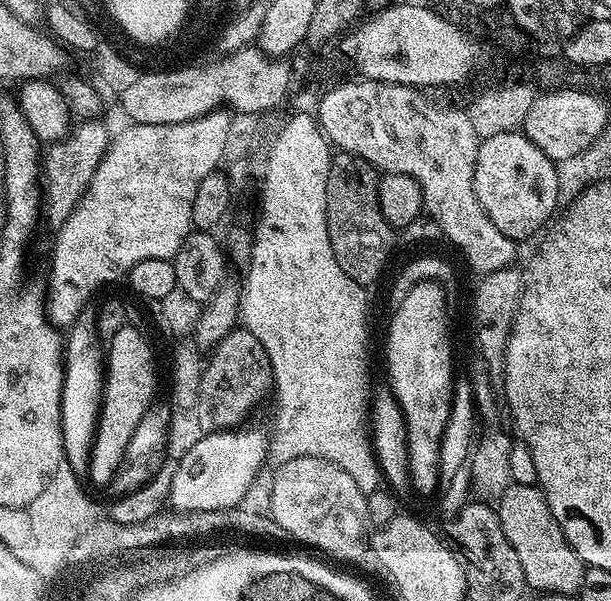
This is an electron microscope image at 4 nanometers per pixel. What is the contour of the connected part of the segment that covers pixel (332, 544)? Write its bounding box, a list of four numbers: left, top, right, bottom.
[268,457,368,561]

